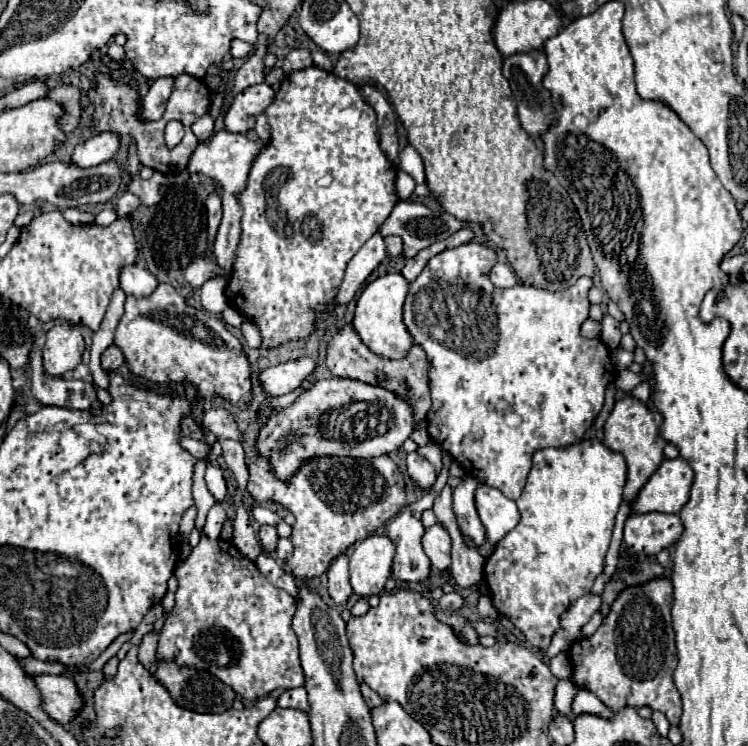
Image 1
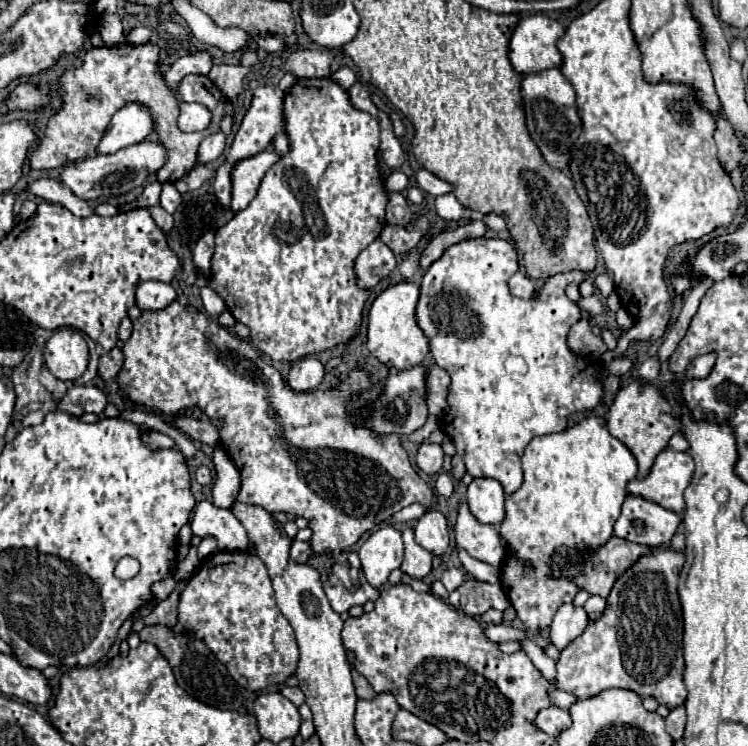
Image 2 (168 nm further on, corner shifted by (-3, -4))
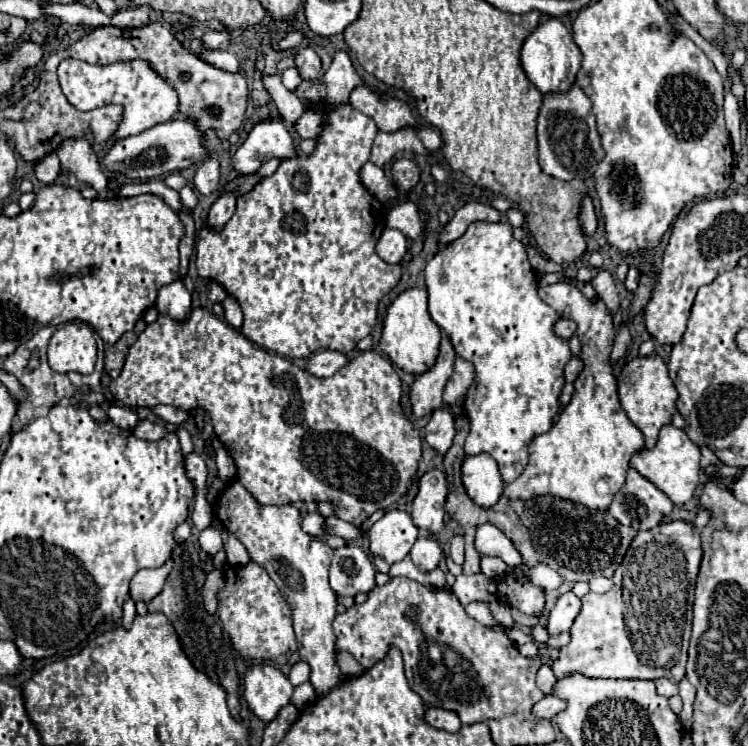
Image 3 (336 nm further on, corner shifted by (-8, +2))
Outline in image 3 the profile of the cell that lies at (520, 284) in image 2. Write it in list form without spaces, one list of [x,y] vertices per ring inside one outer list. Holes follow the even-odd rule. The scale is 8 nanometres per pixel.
[[[556,282],[552,286],[538,288],[538,294],[562,318],[576,322],[578,330],[574,334],[582,342],[582,354],[578,358],[584,362],[584,370],[574,380],[572,400],[562,410],[558,422],[546,434],[536,436],[530,442],[530,462],[524,468],[520,478],[516,478],[512,484],[506,484],[504,496],[530,500],[530,498],[540,496],[540,494],[554,494],[554,496],[560,496],[564,500],[580,502],[592,510],[608,510],[614,494],[624,486],[630,456],[644,448],[644,434],[630,422],[630,418],[626,416],[626,412],[622,410],[620,400],[618,400],[618,386],[616,386],[616,378],[612,374],[612,364],[610,364],[610,352],[612,352],[612,344],[614,344],[612,314],[608,312],[606,304],[600,298],[596,302],[590,302],[574,284]]]

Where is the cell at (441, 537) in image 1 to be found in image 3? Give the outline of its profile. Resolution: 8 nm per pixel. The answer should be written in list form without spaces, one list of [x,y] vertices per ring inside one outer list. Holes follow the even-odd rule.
[[[432,468],[418,480],[418,492],[412,500],[412,520],[424,534],[438,534],[444,526],[444,502],[448,486],[442,470]]]

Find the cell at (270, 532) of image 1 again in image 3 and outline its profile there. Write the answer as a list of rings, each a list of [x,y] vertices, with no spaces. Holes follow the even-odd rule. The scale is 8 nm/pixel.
[[[238,480],[226,484],[222,496],[214,506],[214,518],[246,546],[252,562],[260,564],[268,572],[268,576],[274,580],[280,594],[288,602],[292,610],[298,652],[300,658],[312,668],[310,682],[316,688],[316,694],[322,696],[330,688],[338,686],[344,680],[344,674],[334,660],[336,636],[332,632],[332,620],[336,616],[336,594],[328,584],[328,568],[334,550],[318,536],[306,534],[302,530],[302,514],[296,506],[258,504]]]

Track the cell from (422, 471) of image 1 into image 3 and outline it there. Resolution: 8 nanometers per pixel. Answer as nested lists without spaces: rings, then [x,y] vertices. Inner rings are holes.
[[[442,404],[436,412],[432,412],[426,424],[426,442],[440,454],[452,446],[452,438],[456,434],[454,416],[458,410],[462,410],[460,404]]]

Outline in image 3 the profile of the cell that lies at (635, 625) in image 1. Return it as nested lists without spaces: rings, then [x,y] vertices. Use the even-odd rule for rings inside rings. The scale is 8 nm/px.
[[[684,520],[658,524],[652,530],[638,530],[622,564],[612,576],[612,590],[608,590],[606,594],[590,592],[582,596],[582,610],[570,628],[572,640],[562,648],[558,660],[554,660],[552,664],[556,678],[562,678],[576,670],[590,678],[668,678],[672,682],[680,682],[684,678],[688,658],[686,650],[692,630],[690,598],[694,598],[700,560],[700,528]],[[624,570],[630,572],[630,578],[624,576]],[[688,572],[690,594],[686,588],[678,590],[680,582],[688,584]],[[676,576],[678,586],[674,582]],[[644,586],[650,588],[648,596],[640,592],[640,588]]]

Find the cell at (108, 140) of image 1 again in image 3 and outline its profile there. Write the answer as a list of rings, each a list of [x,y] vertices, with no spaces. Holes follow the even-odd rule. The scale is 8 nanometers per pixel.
[[[136,58],[126,62],[116,62],[108,66],[94,66],[80,60],[64,60],[58,66],[58,78],[64,96],[82,111],[90,111],[107,104],[122,104],[124,118],[116,130],[116,138],[126,138],[140,134],[160,122],[170,120],[178,112],[178,92],[160,76],[148,60]]]

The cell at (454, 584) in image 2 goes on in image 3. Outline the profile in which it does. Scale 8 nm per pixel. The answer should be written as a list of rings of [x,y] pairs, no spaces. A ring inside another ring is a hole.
[[[454,536],[450,540],[450,558],[456,564],[464,564],[464,536]]]

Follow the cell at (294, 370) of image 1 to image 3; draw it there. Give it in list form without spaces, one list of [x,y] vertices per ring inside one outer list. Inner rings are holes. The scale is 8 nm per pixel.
[[[320,350],[314,352],[308,360],[306,370],[318,378],[328,378],[334,372],[338,372],[342,366],[348,364],[348,356],[338,350]]]

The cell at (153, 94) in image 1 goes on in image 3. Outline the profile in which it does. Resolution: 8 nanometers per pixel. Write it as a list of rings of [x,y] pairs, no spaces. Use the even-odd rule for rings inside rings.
[[[224,28],[224,30],[208,30],[202,38],[202,44],[208,50],[226,50],[228,44],[232,40],[232,30]]]

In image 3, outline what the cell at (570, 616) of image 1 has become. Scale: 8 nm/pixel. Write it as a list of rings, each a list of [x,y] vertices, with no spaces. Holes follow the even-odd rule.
[[[570,590],[570,592],[564,592],[558,602],[554,604],[554,608],[550,610],[550,616],[548,616],[548,624],[546,624],[546,630],[550,636],[558,636],[560,632],[566,632],[572,628],[574,624],[574,618],[578,616],[580,612],[580,598]]]

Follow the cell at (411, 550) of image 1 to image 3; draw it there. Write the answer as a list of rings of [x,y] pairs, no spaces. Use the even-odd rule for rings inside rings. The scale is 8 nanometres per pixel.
[[[420,536],[410,554],[412,554],[412,560],[418,566],[418,570],[430,572],[438,566],[438,562],[442,558],[442,548],[438,546],[438,542],[434,538]]]

